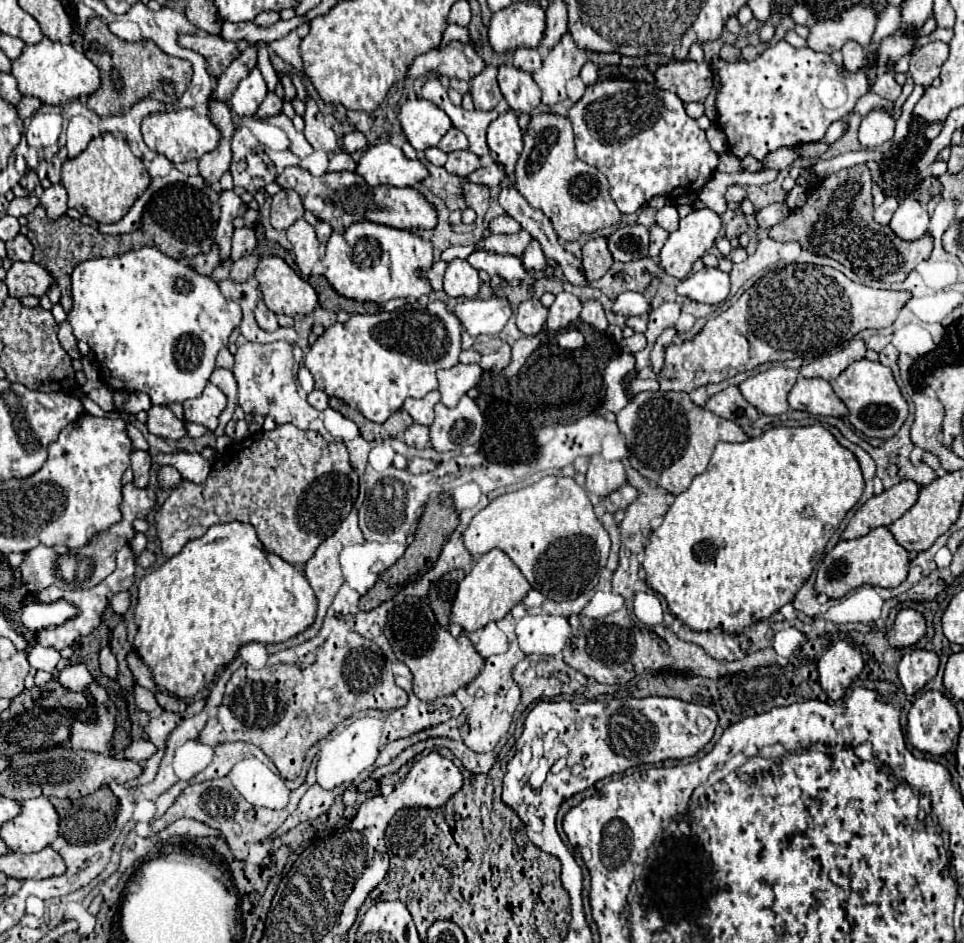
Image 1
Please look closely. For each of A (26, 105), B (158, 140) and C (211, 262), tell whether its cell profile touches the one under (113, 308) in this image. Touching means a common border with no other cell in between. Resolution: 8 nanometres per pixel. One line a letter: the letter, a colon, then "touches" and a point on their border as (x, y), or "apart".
A: apart
B: apart
C: touches (198, 270)

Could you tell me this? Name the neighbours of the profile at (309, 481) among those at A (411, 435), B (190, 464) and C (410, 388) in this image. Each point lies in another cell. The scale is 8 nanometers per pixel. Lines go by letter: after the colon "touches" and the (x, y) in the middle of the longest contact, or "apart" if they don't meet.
A: apart
B: touches (204, 480)
C: apart

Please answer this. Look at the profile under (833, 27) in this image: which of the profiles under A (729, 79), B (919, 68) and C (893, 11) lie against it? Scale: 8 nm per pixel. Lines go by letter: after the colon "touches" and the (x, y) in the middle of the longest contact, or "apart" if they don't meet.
A: touches (816, 50)
B: apart
C: touches (873, 31)

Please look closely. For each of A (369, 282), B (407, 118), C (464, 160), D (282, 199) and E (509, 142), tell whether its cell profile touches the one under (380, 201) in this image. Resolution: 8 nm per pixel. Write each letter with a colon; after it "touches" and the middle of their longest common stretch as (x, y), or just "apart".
A: touches (374, 222)
B: apart
C: apart
D: touches (297, 194)
E: apart

